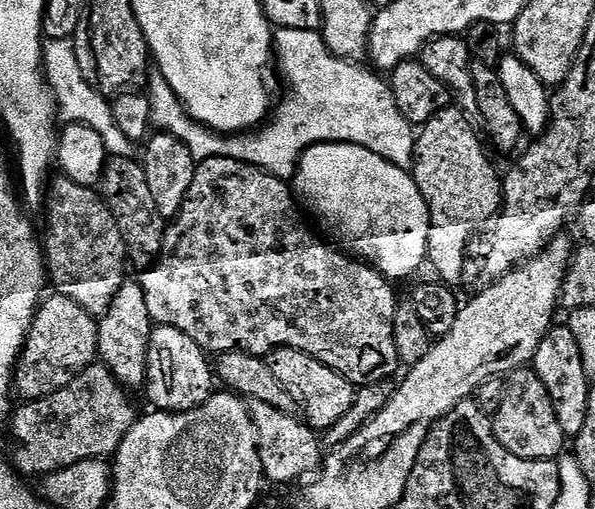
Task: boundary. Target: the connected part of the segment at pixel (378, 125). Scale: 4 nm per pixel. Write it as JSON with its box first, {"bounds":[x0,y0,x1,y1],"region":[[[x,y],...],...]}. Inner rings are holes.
{"bounds":[147,28,415,182],"region":[[[290,28],[276,29],[275,64],[280,79],[282,76],[293,92],[287,93],[282,100],[280,97],[271,122],[258,127],[252,134],[229,135],[204,128],[190,118],[181,100],[160,74],[152,77],[150,88],[147,88],[152,127],[181,139],[197,162],[216,156],[235,158],[286,182],[296,176],[301,155],[316,144],[358,144],[395,166],[412,169],[415,163],[414,125],[403,118],[392,87],[386,81],[384,84],[376,71],[360,68],[360,63],[351,60],[342,60],[325,45],[320,31]]]}

